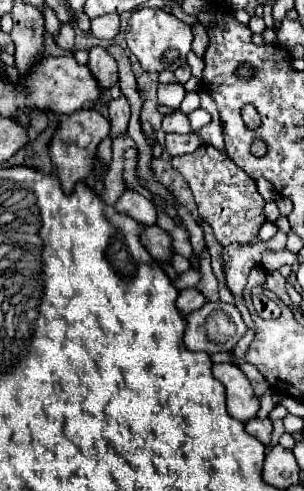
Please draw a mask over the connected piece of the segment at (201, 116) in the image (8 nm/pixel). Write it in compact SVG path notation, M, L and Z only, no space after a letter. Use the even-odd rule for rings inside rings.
M198 108L198 110L190 112L190 114L188 114L188 118L190 118L192 128L202 128L202 126L206 126L206 124L212 120L212 116L210 116L204 108Z

